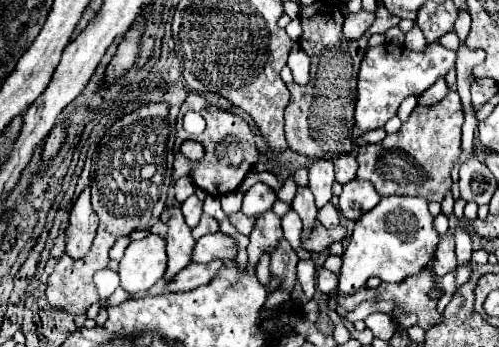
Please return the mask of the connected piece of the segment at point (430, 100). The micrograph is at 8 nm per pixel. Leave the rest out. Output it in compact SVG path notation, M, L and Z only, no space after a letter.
M437 79L435 85L431 85L425 93L421 93L421 95L417 97L417 101L419 101L419 105L429 107L429 105L433 105L435 101L441 101L447 91L449 91L449 89L447 89L447 85L445 85L445 79Z

